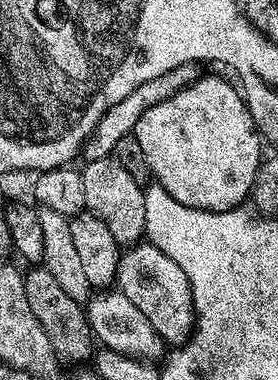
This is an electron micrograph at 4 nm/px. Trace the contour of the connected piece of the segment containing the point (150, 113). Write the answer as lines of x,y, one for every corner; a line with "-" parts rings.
201,75
200,79
178,94
166,98
166,102
150,106
150,110
146,110
136,123
134,135
142,146
142,154
146,154
149,173
155,183
161,184
175,200
182,202
182,206
230,211
231,208
241,207
249,199
252,185
256,182
262,163
262,137
256,131
254,118
250,118
250,110
239,87
231,79
228,80
220,76

